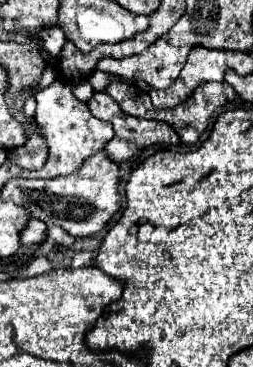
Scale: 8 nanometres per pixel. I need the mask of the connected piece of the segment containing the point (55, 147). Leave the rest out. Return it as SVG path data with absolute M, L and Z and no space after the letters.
M56 80L48 88L38 90L34 96L38 102L36 122L38 122L42 138L48 144L48 160L46 160L44 168L38 170L38 178L54 178L58 174L76 172L82 166L82 160L104 150L106 142L114 136L114 128L110 126L110 122L102 122L102 120L94 118L86 106L86 102L78 100L72 94L70 84Z

